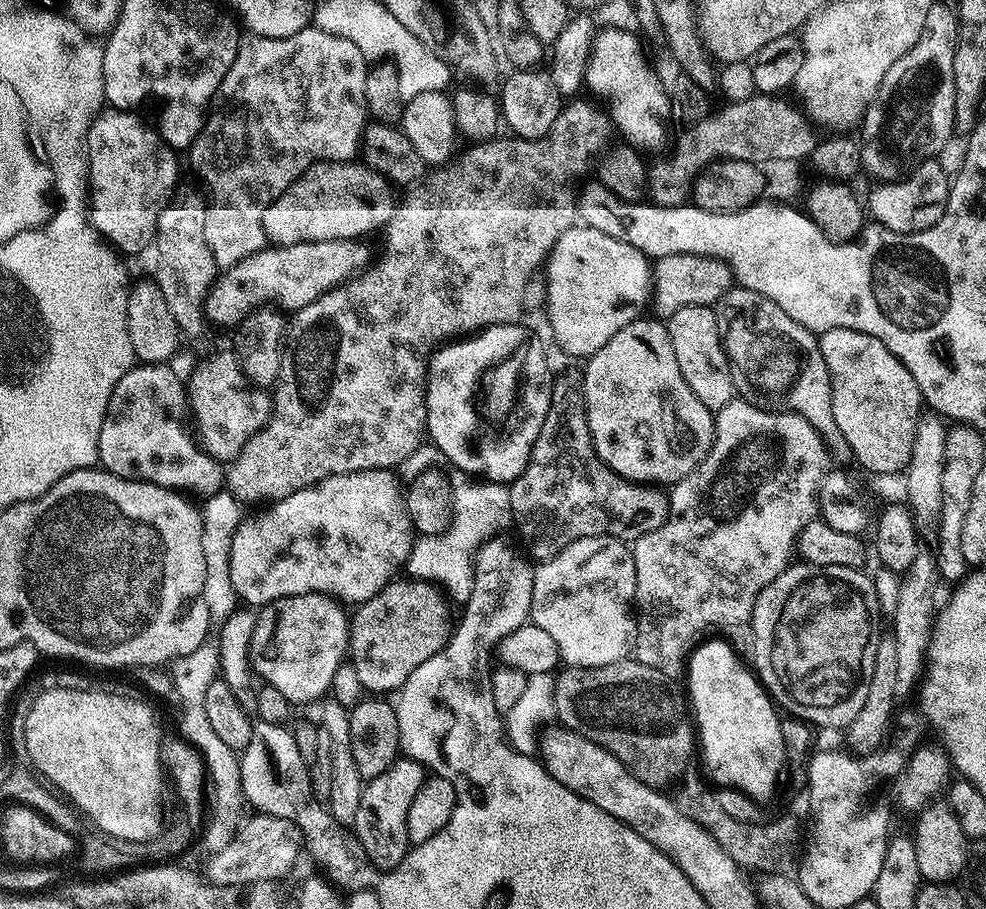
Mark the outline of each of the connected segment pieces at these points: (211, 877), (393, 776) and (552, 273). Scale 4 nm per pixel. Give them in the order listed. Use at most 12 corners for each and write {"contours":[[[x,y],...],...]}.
{"contours":[[[252,814],[208,860],[218,886],[279,881],[302,856],[298,826]],[[398,758],[365,783],[350,828],[381,873],[410,845],[424,765]],[[573,226],[554,242],[548,328],[568,356],[641,315],[649,257]]]}

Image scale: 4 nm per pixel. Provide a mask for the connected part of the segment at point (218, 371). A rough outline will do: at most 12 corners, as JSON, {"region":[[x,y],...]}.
{"region":[[235,351],[186,380],[198,443],[230,462],[258,427]]}

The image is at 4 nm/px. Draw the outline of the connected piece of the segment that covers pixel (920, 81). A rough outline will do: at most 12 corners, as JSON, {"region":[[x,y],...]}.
{"region":[[957,13],[918,42],[863,114],[860,167],[899,180],[954,136]]}

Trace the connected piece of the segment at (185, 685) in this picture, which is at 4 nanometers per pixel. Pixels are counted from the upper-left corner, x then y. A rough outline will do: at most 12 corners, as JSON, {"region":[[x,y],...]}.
{"region":[[205,642],[171,661],[179,735],[207,775],[231,782],[240,764],[211,728],[206,690],[220,676],[220,649]]}

